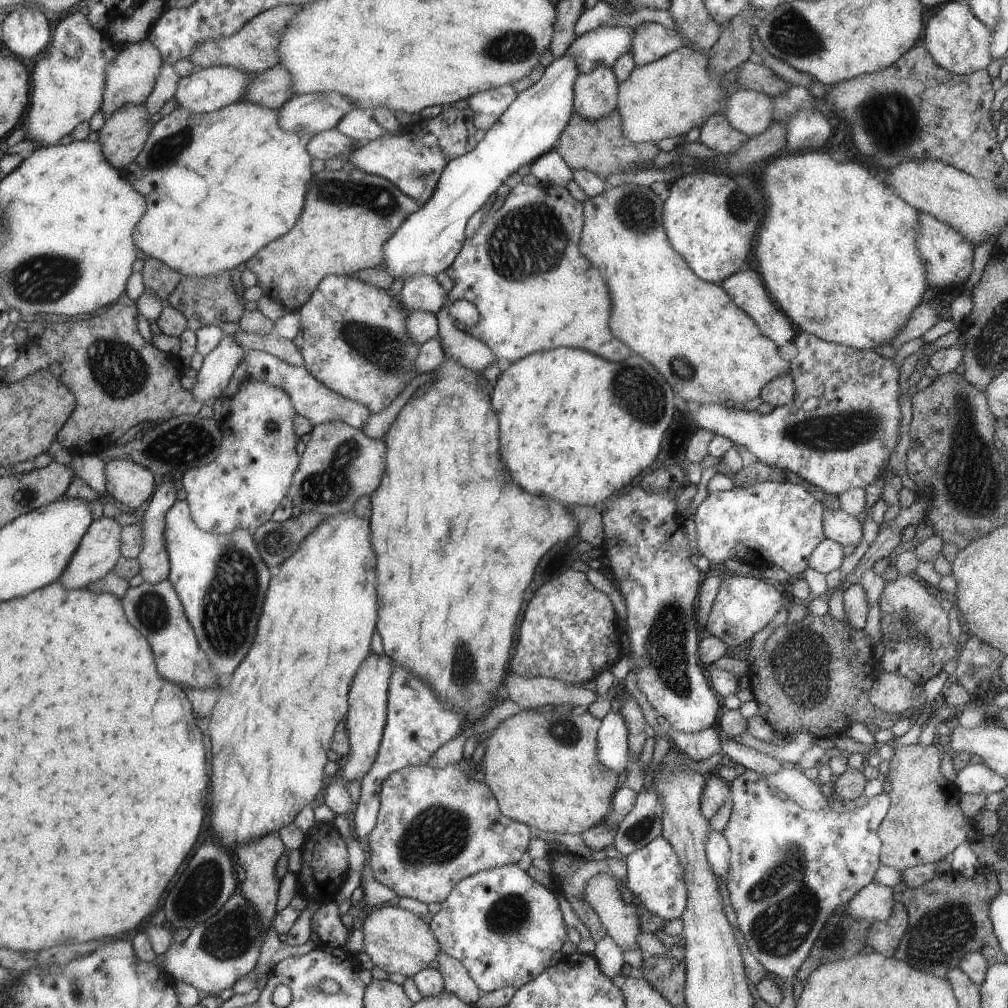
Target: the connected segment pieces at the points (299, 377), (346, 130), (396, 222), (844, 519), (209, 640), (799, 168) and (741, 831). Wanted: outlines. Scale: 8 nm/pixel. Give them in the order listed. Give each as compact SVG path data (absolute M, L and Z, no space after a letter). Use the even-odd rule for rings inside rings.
M248 351L248 354L245 353L242 356L239 364L243 362L247 366L247 379L270 383L272 386L289 393L290 400L296 406L297 414L311 420L314 426L330 421L338 422L339 420L340 423L349 424L352 428L362 429L370 418L371 412L366 405L335 393L333 389L314 377L307 367L295 367L266 351Z
M356 108L338 121L336 128L352 140L376 140L386 134L386 130L372 116L370 110Z
M343 166L340 170L329 171L324 169L314 173L309 182L308 197L305 200L301 218L296 226L285 235L268 243L257 254L246 262L246 268L256 274L264 295L270 295L280 301L285 312L298 311L310 295L317 290L322 279L328 275L353 275L356 272L383 267L385 264L384 246L401 228L401 224L420 209L421 204L408 196L405 192L380 175L371 175L354 166Z
M825 508L824 527L827 537L843 547L851 544L856 547L862 542L862 524L841 509Z
M177 500L166 513L164 531L169 554L169 578L177 589L185 612L197 633L211 669L224 684L248 654L262 602L270 582L269 565L262 560L247 528L218 534L201 529L194 521L189 501ZM232 600L232 608L226 604Z
M813 150L796 153L786 153L772 158L764 168L762 179L763 191L766 192L768 212L762 222L762 232L758 232L754 252L760 264L762 278L770 296L778 301L780 307L798 325L800 331L806 331L822 340L836 343L859 351L874 350L876 346L890 344L890 340L906 326L910 315L920 304L926 288L928 288L928 265L921 259L917 238L921 227L920 214L917 209L905 201L890 185L878 179L868 166L862 162L836 162L830 158L826 150Z
M740 769L730 784L733 809L722 833L730 847L726 884L737 912L739 929L744 935L745 947L765 970L782 978L794 978L829 916L873 882L874 873L881 865L883 844L878 828L892 806L892 798L882 792L869 799L865 807L857 806L853 811L838 804L810 811L790 799L782 800L779 795L771 793L769 780L753 770Z

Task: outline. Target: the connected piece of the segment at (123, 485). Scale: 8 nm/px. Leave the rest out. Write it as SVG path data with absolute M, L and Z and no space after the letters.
M128 459L112 460L107 463L107 475L107 497L124 509L138 508L154 494L154 474L137 462Z

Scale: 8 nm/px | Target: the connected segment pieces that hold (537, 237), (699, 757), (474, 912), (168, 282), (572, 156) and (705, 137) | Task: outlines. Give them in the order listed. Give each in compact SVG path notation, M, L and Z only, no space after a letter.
M519 183L510 190L510 193L506 197L504 204L498 210L490 212L486 218L482 219L478 231L470 239L466 239L465 246L461 248L461 252L446 274L454 281L452 290L447 292L447 304L459 300L467 300L476 306L480 313L479 321L472 326L466 326L464 324L457 323L457 327L464 332L479 338L484 344L487 344L492 352L498 359L504 358L510 362L516 362L517 360L524 359L526 355L538 351L552 350L558 347L570 347L577 349L584 349L588 352L593 352L603 359L620 362L624 358L629 358L632 353L632 349L628 348L618 337L613 335L612 329L609 327L610 312L612 312L613 306L610 302L610 294L608 294L608 286L606 282L602 280L602 274L596 266L592 266L578 250L578 244L581 244L581 236L584 234L585 226L585 205L582 201L577 201L572 197L572 194L566 189L566 187L558 187L552 184L538 184L532 186L530 184Z
M711 727L697 733L681 733L670 728L668 738L680 752L695 761L703 761L721 751L719 733Z
M517 864L488 868L462 879L461 882L450 891L448 898L441 902L441 907L440 911L437 914L432 915L431 920L428 922L429 926L433 929L433 933L437 937L437 941L441 945L440 952L454 957L465 965L470 976L473 977L478 988L482 989L483 993L503 989L506 988L506 986L513 986L516 989L524 987L525 984L536 979L541 972L544 972L548 966L551 965L550 960L552 960L552 956L554 956L554 954L562 948L562 944L568 940L568 928L566 928L567 922L564 922L564 918L562 918L562 910L560 910L560 906L558 906L556 896L554 896L550 890L546 890L545 886L532 880L532 877L527 872L520 869Z
M146 258L141 273L145 291L154 292L158 296L158 300L164 304L168 303L168 296L183 278L178 270L172 270L160 260L154 260L154 258Z
M614 110L604 119L597 121L587 121L574 112L569 126L557 140L554 149L563 156L573 171L584 169L602 179L610 174L620 172L638 172L643 168L643 165L650 164L661 150L656 146L656 142L635 143L628 140L621 129L621 122L619 110Z
M724 113L705 120L699 140L717 153L735 153L750 137L729 123Z

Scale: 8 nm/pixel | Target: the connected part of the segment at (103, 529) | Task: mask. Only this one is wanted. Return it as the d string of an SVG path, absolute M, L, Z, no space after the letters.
M103 516L94 521L92 528L82 541L82 546L74 555L66 572L61 576L60 582L64 583L66 588L81 589L106 577L116 568L118 561L123 557L123 530L124 526L114 518Z

